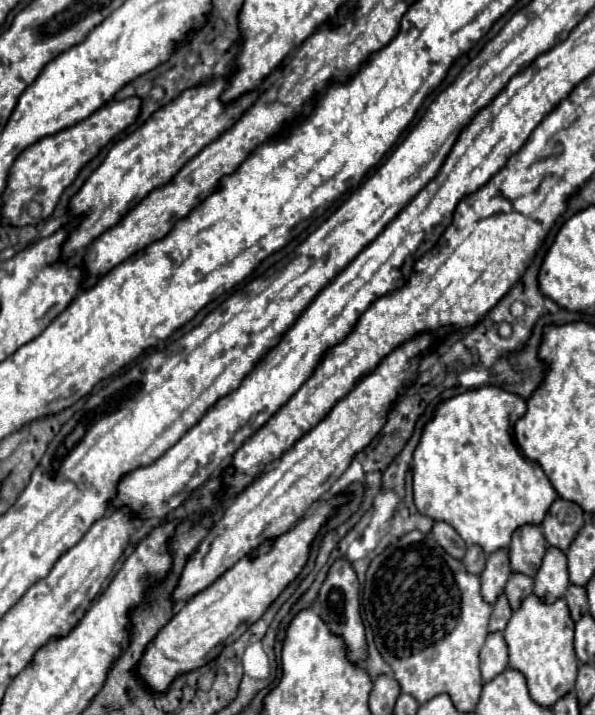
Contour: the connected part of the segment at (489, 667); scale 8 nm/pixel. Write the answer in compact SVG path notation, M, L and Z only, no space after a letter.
M489 632L485 646L481 648L481 676L483 682L493 680L497 674L501 674L509 664L509 652L507 644L501 632Z

